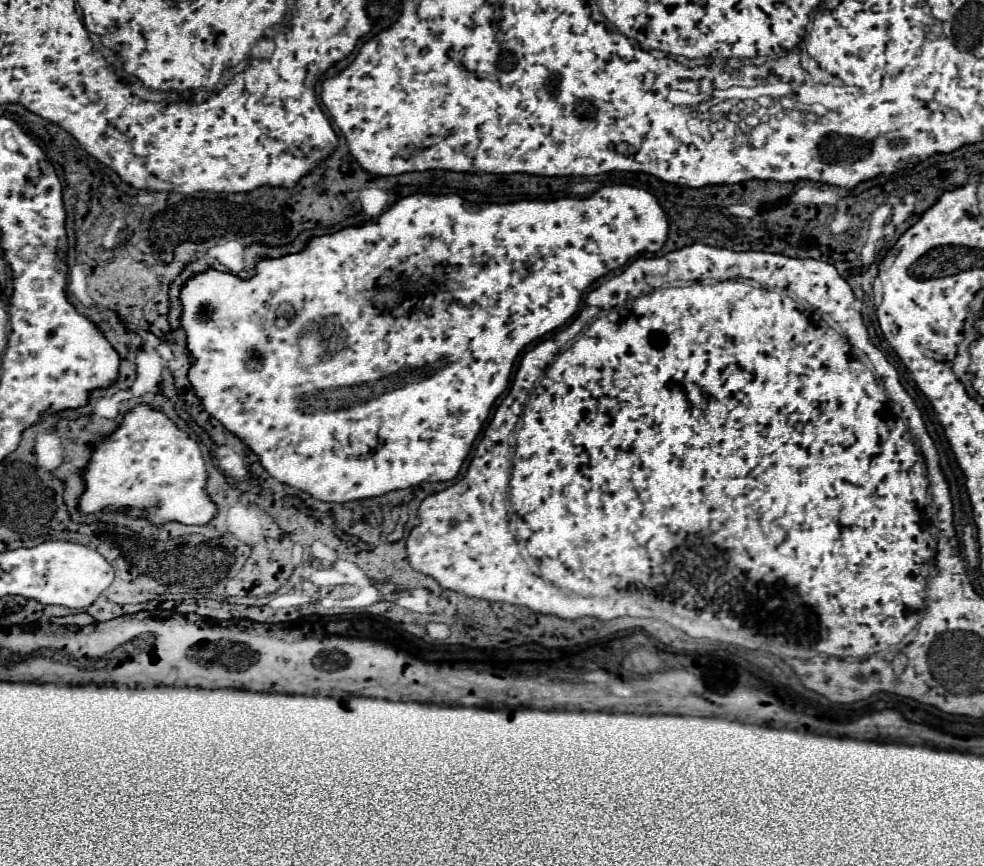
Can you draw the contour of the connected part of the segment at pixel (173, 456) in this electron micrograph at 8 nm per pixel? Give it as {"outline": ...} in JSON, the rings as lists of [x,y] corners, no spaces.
{"outline":[[[140,402],[140,406],[136,406],[134,410],[126,410],[120,420],[120,426],[90,450],[92,456],[88,466],[80,470],[86,488],[78,498],[78,506],[76,506],[78,512],[96,514],[104,508],[112,508],[112,510],[122,510],[128,516],[144,516],[154,526],[162,526],[166,522],[206,526],[210,520],[214,520],[218,506],[210,500],[206,492],[208,472],[204,468],[204,460],[198,444],[152,404]]]}

